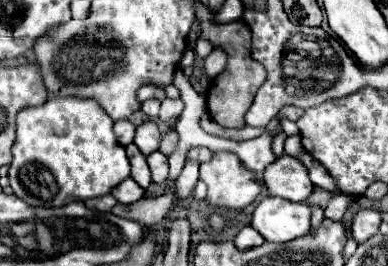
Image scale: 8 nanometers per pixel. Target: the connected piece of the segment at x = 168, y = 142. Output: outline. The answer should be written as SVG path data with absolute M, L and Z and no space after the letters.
M169 128L169 132L161 138L161 146L159 146L159 150L161 150L165 156L171 156L171 154L175 152L175 148L177 148L177 140L179 140L177 130L175 130L175 128Z

